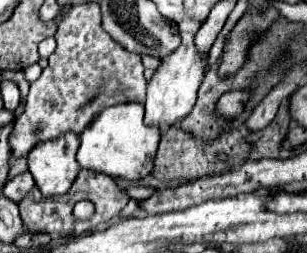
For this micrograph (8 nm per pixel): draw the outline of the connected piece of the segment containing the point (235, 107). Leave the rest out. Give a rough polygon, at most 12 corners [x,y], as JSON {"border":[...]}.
{"border":[[244,91],[224,93],[216,111],[224,119],[242,113],[250,95]]}

